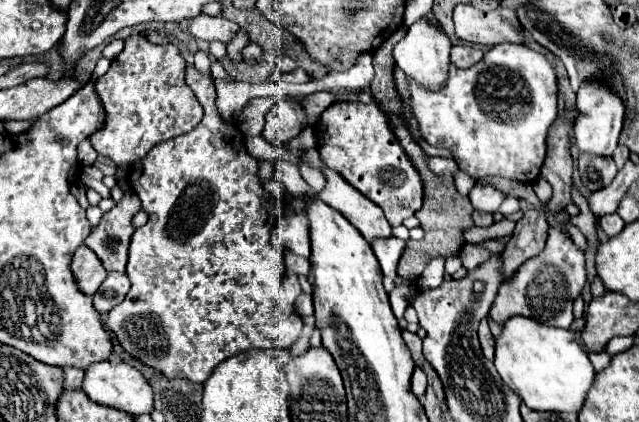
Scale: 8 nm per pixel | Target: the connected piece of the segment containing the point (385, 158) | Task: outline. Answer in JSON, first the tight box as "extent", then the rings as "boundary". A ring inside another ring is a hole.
{"extent":[315,102,423,226],"boundary":[[[375,102],[331,104],[323,112],[321,122],[315,126],[315,136],[323,162],[337,170],[363,196],[373,200],[385,212],[385,218],[391,226],[399,226],[405,218],[413,216],[421,208],[423,182],[407,154],[397,144],[387,116]]]}

